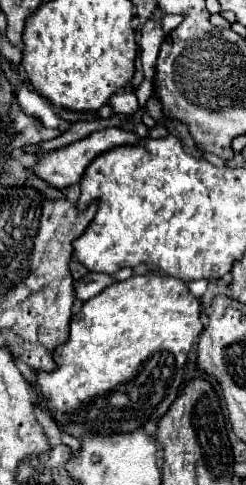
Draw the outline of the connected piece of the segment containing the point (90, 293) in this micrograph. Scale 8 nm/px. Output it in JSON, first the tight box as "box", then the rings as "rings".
{"box":[74,273,116,301],"rings":[[[88,273],[84,275],[80,281],[74,283],[74,289],[76,289],[76,295],[80,301],[88,301],[92,297],[96,297],[102,289],[114,285],[116,279],[112,275],[100,275],[100,273]]]}

